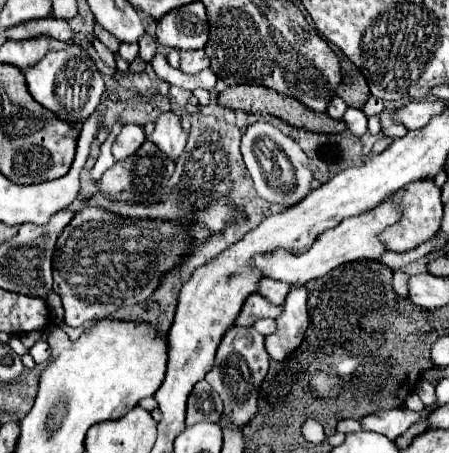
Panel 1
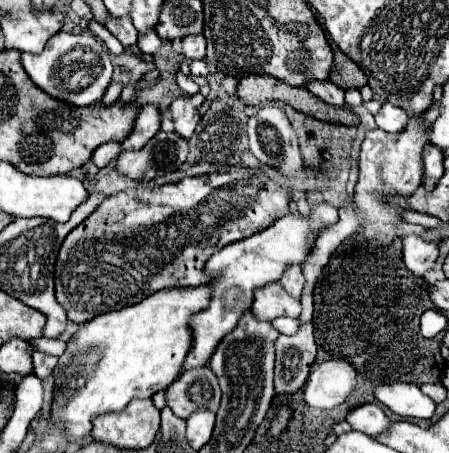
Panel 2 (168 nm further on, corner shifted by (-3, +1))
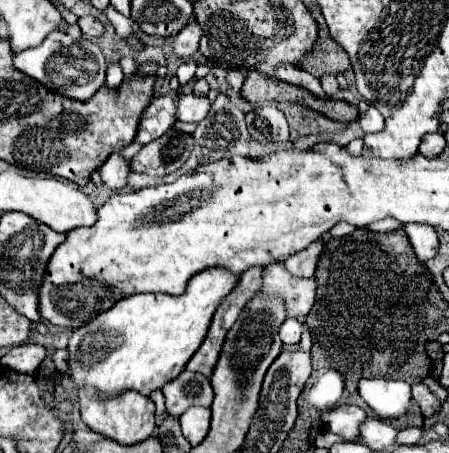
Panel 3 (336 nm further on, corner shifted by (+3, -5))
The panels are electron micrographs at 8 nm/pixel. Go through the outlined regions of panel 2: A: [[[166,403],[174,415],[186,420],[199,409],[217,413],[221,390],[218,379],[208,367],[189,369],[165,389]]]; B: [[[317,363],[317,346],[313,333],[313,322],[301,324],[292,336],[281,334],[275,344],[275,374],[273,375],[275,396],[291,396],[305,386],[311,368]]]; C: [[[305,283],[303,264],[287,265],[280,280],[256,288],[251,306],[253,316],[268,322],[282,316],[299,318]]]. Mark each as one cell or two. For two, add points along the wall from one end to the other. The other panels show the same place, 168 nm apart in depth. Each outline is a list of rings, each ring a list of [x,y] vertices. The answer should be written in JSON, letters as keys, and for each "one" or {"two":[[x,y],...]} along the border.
{"A":"one","B":"one","C":{"two":[[279,280],[290,294],[299,298]]}}

